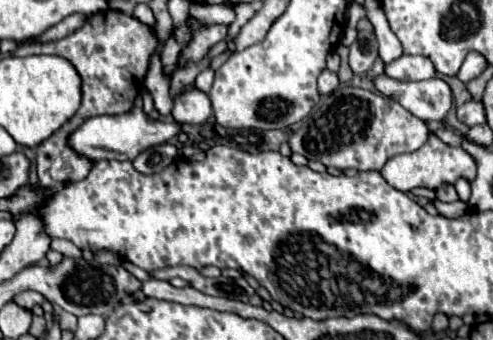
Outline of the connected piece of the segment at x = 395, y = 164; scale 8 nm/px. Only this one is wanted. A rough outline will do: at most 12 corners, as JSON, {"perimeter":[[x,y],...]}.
{"perimeter":[[445,142],[393,156],[381,170],[397,190],[437,190],[475,178],[471,154]]}

